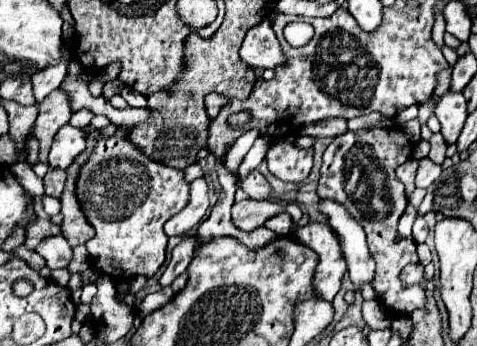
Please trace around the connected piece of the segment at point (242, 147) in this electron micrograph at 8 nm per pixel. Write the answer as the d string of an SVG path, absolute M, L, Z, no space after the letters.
M256 128L246 131L233 143L225 156L226 168L237 176L236 186L240 186L238 167L258 136L259 131Z

